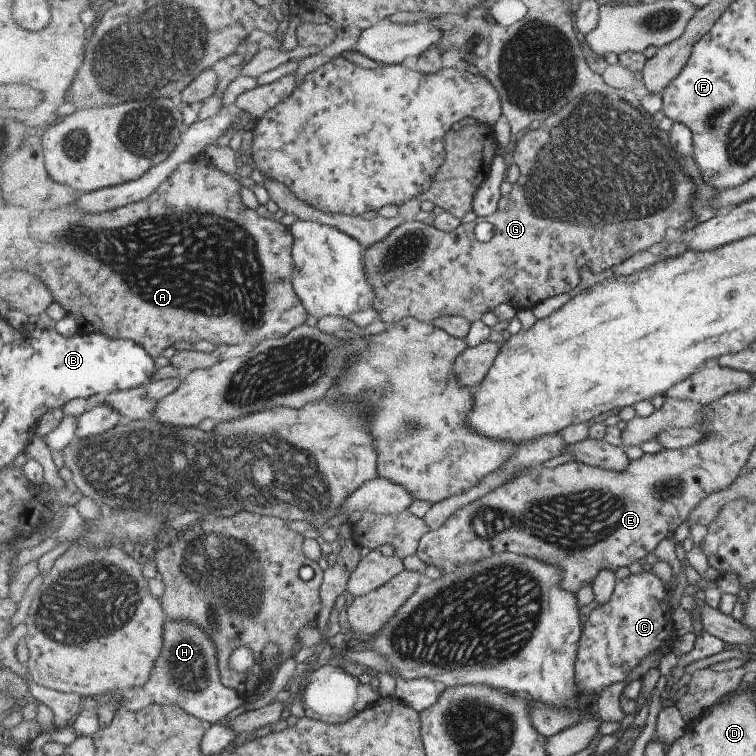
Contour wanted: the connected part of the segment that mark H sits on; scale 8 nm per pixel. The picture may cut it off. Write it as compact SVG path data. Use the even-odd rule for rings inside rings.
M167 618L162 653L155 663L147 684L120 691L122 700L114 703L116 708L121 708L122 704L138 713L154 704L177 705L208 725L223 722L237 706L245 702L238 691L222 681L218 646L212 636L199 623L187 619Z

